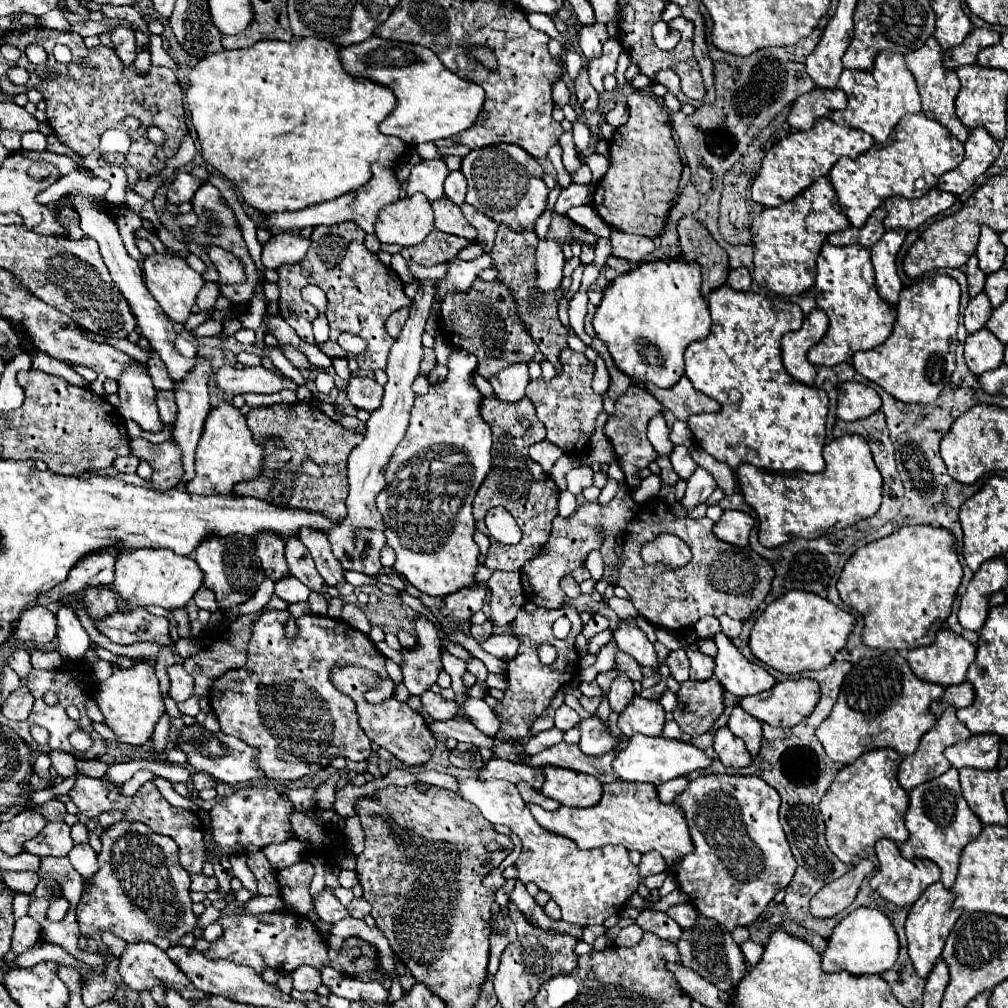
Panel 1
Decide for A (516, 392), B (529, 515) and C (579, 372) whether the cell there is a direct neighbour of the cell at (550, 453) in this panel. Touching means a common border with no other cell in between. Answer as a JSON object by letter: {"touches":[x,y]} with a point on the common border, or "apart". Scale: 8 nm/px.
{"A":"apart","B":{"touches":[535,460]},"C":{"touches":[556,445]}}

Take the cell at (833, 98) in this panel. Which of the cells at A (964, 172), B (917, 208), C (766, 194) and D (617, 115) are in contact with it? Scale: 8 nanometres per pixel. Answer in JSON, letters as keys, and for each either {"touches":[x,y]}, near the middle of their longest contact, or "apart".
{"A":"apart","B":"apart","C":{"touches":[813,124]},"D":"apart"}

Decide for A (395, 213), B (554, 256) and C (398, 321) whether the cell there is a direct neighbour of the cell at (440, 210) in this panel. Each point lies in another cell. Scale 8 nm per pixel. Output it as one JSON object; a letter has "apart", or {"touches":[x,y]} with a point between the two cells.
{"A":{"touches":[433,215]},"B":"apart","C":"apart"}

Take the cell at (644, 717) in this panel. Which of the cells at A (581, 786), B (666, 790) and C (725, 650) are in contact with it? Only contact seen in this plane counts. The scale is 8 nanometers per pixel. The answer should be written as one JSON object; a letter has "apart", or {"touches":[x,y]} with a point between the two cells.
{"A":"apart","B":"apart","C":"apart"}

